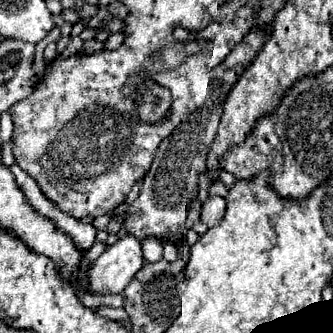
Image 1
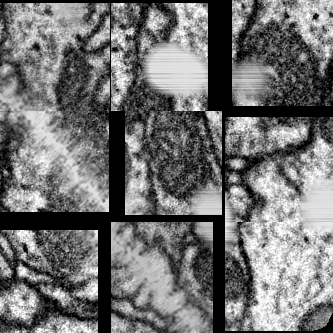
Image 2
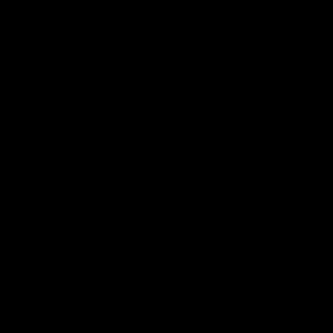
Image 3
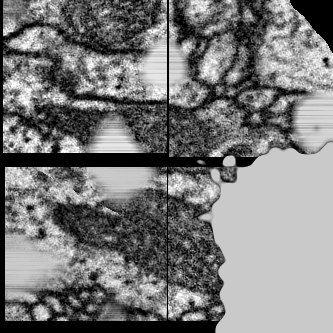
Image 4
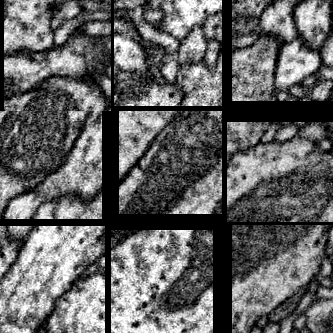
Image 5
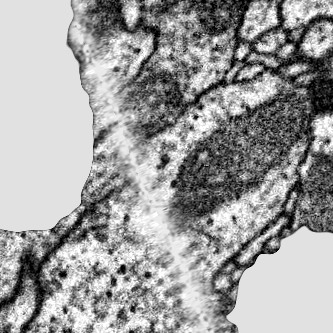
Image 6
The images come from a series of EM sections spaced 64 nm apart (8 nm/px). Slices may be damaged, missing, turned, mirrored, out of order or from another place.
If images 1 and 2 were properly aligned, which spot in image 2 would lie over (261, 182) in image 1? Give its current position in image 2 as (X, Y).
(255, 151)

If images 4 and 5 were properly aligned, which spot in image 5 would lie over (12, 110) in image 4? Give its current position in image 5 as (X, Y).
(67, 283)

